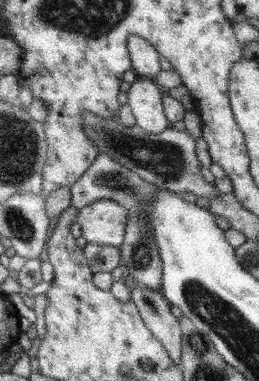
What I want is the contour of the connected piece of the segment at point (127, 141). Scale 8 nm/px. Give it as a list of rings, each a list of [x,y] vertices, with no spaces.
[[[83,113],[84,133],[99,149],[100,154],[113,157],[118,165],[130,169],[143,181],[160,189],[168,189],[172,193],[182,195],[193,193],[197,198],[216,198],[220,191],[214,185],[206,183],[200,173],[200,164],[195,152],[195,141],[185,130],[178,131],[172,126],[162,133],[153,134],[140,129],[140,126],[126,127],[111,119],[102,119],[96,113]]]

